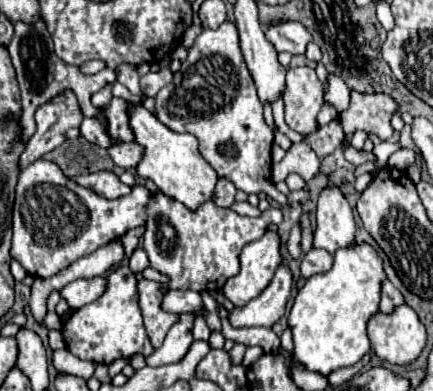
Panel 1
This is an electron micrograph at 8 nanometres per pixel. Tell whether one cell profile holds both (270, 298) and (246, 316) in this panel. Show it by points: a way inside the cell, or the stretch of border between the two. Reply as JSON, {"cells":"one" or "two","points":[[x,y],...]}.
{"cells":"one","points":[[257,305]]}

